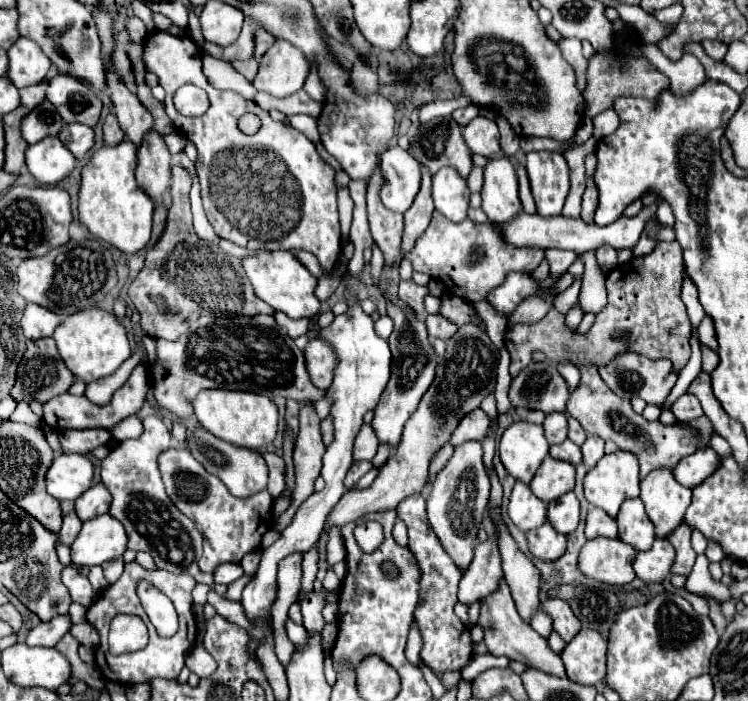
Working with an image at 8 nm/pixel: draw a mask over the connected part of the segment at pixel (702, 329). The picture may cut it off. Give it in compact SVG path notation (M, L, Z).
M706 315L702 325L698 327L698 339L702 345L706 347L712 347L712 349L718 349L718 341L716 341L716 331L714 331L714 325L712 325L712 319Z

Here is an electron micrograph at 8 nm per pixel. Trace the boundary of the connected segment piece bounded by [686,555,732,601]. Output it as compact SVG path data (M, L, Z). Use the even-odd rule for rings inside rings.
M698 555L696 559L696 565L692 569L692 573L688 575L688 581L686 581L686 589L690 593L698 593L698 595L708 595L708 597L714 597L718 601L728 601L732 595L730 595L730 589L726 585L722 585L720 581L714 581L708 573L708 559L704 555Z

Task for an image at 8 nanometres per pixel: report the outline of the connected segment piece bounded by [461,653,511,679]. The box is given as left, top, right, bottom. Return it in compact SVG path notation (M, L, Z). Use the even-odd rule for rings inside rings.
M490 653L484 655L473 654L468 665L461 671L464 679L475 679L480 673L491 667L509 667L511 660L507 657L496 657Z

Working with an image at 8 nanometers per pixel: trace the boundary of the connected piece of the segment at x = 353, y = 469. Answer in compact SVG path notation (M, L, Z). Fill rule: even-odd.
M354 461L346 474L344 486L354 486L358 482L358 479L364 476L364 473L367 473L370 469L372 469L370 461Z

